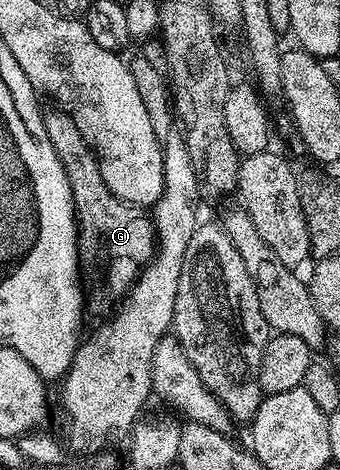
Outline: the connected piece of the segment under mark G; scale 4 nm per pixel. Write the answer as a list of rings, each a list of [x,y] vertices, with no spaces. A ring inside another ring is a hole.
[[[50,110],[43,111],[43,124],[45,125],[45,133],[49,137],[49,141],[53,141],[53,149],[69,177],[69,185],[75,198],[75,213],[82,258],[86,262],[87,259],[91,262],[91,267],[95,270],[95,275],[99,278],[104,293],[109,298],[115,299],[114,301],[122,300],[130,291],[136,279],[139,278],[140,271],[155,257],[157,240],[152,216],[144,208],[135,207],[131,203],[121,201],[107,188],[99,172],[99,160],[95,158],[95,152],[87,146],[87,143],[81,137],[81,133],[77,133],[77,125],[73,125],[71,118],[63,111]]]

